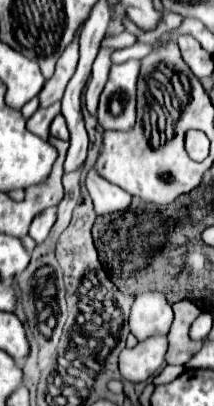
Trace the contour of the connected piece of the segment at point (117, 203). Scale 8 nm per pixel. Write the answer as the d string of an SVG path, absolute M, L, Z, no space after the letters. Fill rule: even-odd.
M94 168L86 174L86 188L94 202L96 214L110 214L116 210L126 210L126 206L132 202L130 194L126 194L120 186L114 186L112 182L102 180Z

